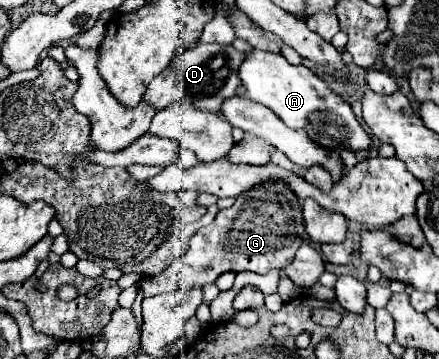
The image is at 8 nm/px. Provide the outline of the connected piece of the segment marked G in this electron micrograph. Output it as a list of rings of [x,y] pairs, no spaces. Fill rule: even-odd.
[[[264,183],[240,195],[232,207],[220,209],[214,221],[190,239],[184,255],[180,255],[180,259],[174,259],[174,263],[160,275],[142,281],[140,289],[146,297],[158,293],[174,293],[178,289],[188,293],[190,289],[216,281],[216,277],[226,271],[254,271],[266,275],[270,269],[276,269],[280,275],[278,295],[282,297],[282,301],[290,301],[300,293],[300,287],[290,281],[290,277],[284,273],[284,267],[294,259],[298,247],[304,243],[304,237],[306,231],[302,207],[296,195],[292,195],[292,191],[284,187],[284,183]]]

